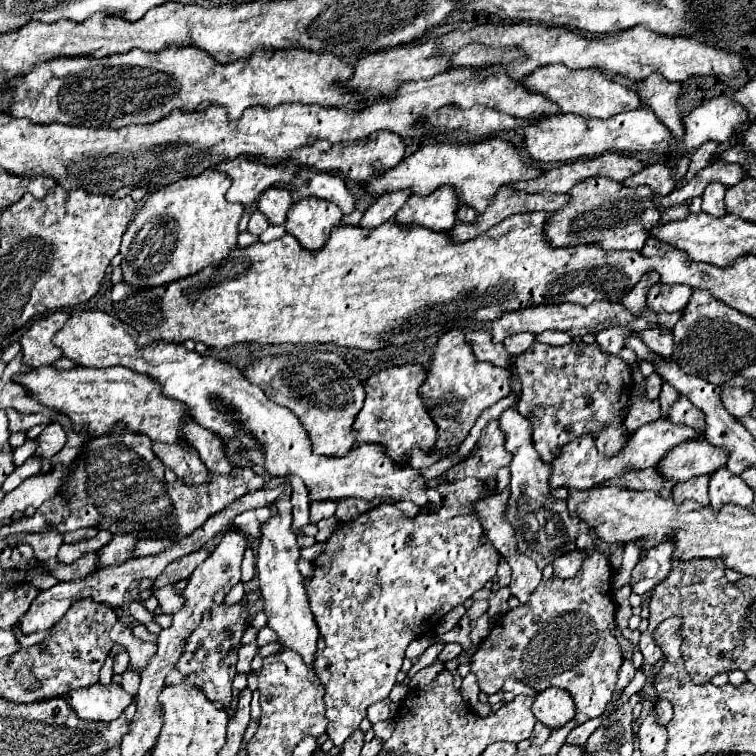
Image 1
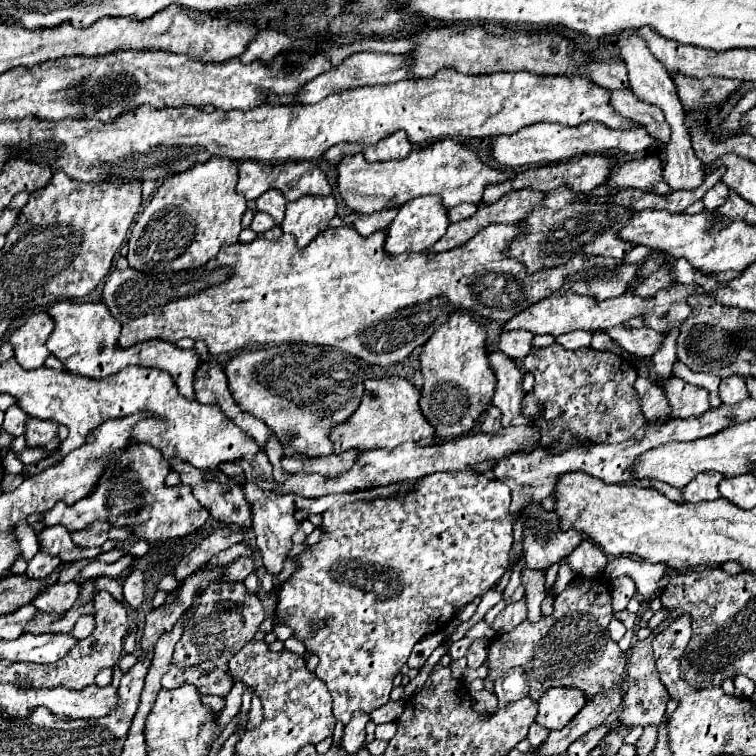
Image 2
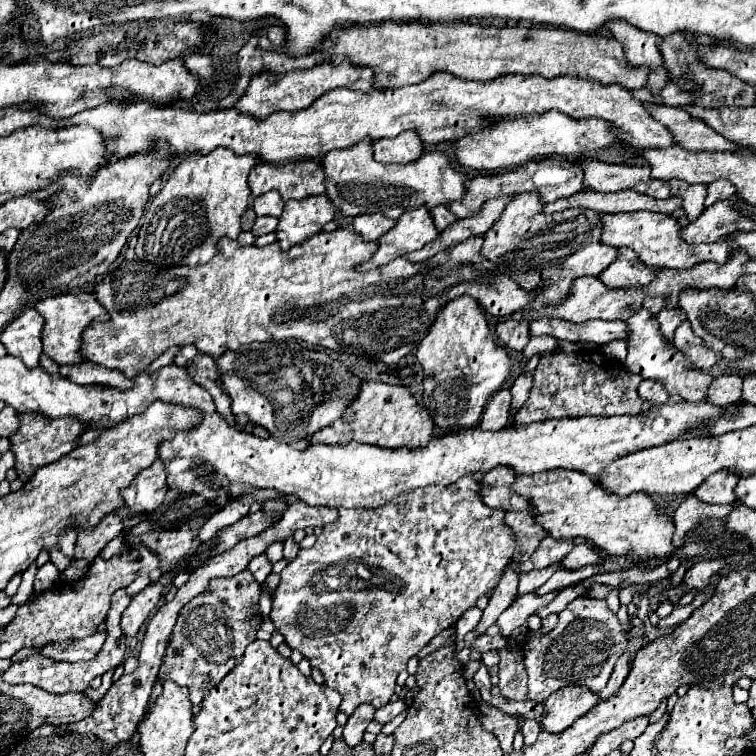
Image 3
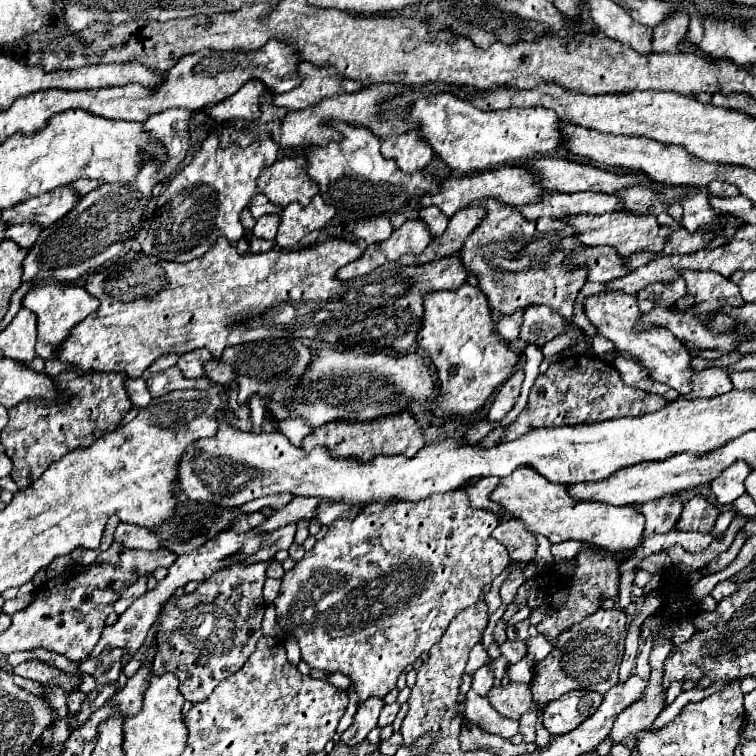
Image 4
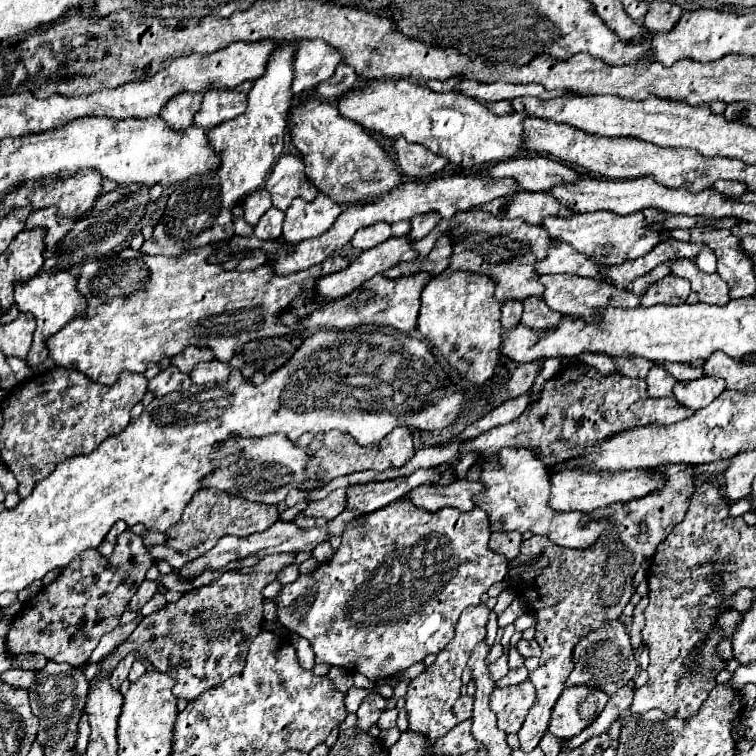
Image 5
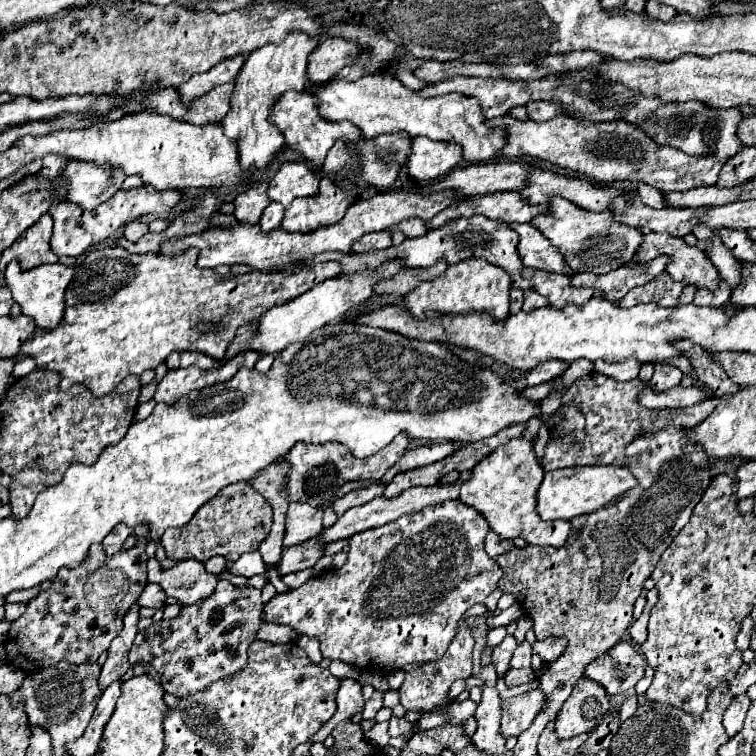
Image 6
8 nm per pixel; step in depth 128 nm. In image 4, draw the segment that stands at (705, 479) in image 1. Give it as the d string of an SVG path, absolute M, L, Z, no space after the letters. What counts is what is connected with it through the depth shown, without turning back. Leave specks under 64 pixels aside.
M736 462L730 468L726 468L716 480L710 482L710 490L716 496L720 504L732 504L738 496L744 494L744 480L750 474L748 464Z

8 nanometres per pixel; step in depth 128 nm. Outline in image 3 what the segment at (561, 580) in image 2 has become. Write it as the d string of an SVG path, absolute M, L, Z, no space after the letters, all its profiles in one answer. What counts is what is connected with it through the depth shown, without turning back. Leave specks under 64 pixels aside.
M554 590L550 594L544 594L544 596L538 596L536 592L530 592L530 594L524 594L520 598L516 598L502 614L500 618L496 620L496 624L500 626L500 636L508 638L516 628L524 626L526 620L540 608L544 608L546 604L550 604L556 596L558 596L560 590Z

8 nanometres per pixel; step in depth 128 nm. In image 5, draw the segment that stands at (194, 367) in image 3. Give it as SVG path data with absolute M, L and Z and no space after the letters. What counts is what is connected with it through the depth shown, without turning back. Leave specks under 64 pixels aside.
M186 348L182 354L176 354L172 358L172 364L184 372L184 374L190 374L192 368L198 364L198 362L204 362L204 360L212 360L214 358L214 352L210 348Z

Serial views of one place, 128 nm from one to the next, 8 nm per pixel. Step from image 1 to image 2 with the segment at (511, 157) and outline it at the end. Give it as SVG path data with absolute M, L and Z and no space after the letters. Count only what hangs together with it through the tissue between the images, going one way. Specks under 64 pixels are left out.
M438 140L426 148L412 150L408 158L400 162L376 162L370 164L364 160L362 154L346 156L338 166L338 190L348 204L350 210L360 214L372 214L380 208L388 206L390 202L394 206L402 206L412 198L436 194L442 198L446 208L458 206L458 204L480 204L484 188L488 184L498 184L508 178L516 176L514 170L498 170L490 164L482 162L476 150L472 150L468 144L456 142L456 140Z

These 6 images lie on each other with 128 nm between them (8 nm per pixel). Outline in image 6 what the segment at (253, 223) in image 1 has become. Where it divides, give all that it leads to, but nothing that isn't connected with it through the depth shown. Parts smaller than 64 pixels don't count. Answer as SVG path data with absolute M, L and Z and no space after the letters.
M270 202L270 206L264 210L258 224L260 224L262 232L272 232L282 226L282 218L284 218L284 208L278 202Z

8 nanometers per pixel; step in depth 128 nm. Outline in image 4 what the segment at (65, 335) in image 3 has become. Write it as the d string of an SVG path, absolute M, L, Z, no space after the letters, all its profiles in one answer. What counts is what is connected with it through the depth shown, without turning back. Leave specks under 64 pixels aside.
M48 284L48 286L36 286L32 288L24 300L22 306L32 310L38 318L38 342L36 342L36 356L44 360L58 358L58 350L64 344L64 340L70 336L70 330L82 322L84 316L98 310L98 298L90 296L86 288L76 284Z

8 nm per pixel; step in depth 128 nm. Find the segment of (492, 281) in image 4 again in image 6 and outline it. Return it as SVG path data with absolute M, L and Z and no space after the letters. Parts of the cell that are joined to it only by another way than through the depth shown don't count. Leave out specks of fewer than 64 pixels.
M486 216L450 220L448 224L444 224L440 228L428 230L420 238L412 238L412 240L406 238L400 246L390 246L386 250L376 250L376 252L368 252L368 254L324 252L320 256L310 256L302 264L318 264L318 262L326 262L326 260L336 260L336 262L342 264L342 274L348 274L348 272L358 272L358 270L364 270L364 268L376 268L384 260L390 260L390 258L404 258L406 266L424 268L424 266L434 264L438 258L444 258L448 264L456 264L460 260L468 260L470 256L472 258L484 258L490 264L504 268L510 274L510 280L512 280L514 288L520 288L520 290L530 290L532 288L532 282L522 278L522 262L520 262L520 256L516 252L516 230L510 224L504 224L500 220L490 220Z

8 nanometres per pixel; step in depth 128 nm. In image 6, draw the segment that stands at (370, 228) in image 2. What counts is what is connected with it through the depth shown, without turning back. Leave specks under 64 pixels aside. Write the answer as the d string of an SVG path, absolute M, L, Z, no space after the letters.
M368 232L364 236L360 236L360 240L356 240L356 244L352 244L352 252L372 252L372 250L380 250L380 248L388 248L392 244L390 240L390 232Z

